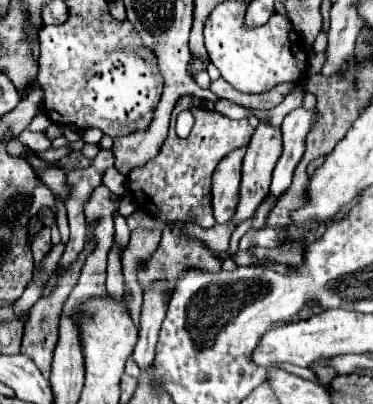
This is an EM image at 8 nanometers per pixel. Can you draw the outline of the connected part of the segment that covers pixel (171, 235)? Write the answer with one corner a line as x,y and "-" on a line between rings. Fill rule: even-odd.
167,225
163,229
163,237
161,237
161,243
159,243
157,251
137,267
137,281
139,281
139,285
143,289
149,287
155,281
169,281
167,283
167,299
169,299
171,293
173,293
173,289
175,289
175,281
187,269
201,269
201,271
217,273
217,271
221,271
221,261
215,259
213,251
207,249
205,245
201,245
201,241
185,237
175,225

